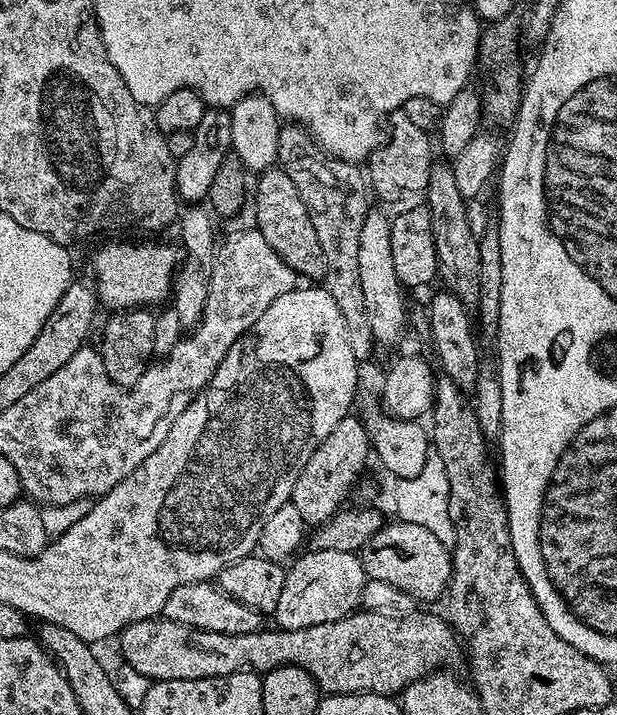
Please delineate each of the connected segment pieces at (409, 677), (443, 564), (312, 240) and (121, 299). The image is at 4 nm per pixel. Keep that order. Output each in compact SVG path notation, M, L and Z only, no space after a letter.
M357 610L352 615L335 620L334 622L322 622L322 626L306 626L302 630L286 630L285 628L269 627L270 630L261 630L259 632L251 632L250 634L214 634L210 630L198 630L194 626L186 626L182 622L170 622L163 618L153 618L151 620L139 620L134 622L128 628L124 629L118 637L120 643L120 652L123 663L130 665L140 672L148 676L152 682L157 680L197 680L198 678L212 678L214 676L225 676L226 674L239 672L241 670L251 670L257 674L263 674L281 668L287 664L293 664L299 668L306 669L313 678L316 679L316 686L324 694L343 694L346 692L377 692L380 696L395 697L404 691L407 684L413 684L418 678L427 676L429 672L434 672L448 666L448 663L456 656L456 648L458 652L458 637L452 631L452 625L443 615L435 616L432 612L423 612L417 610L408 616L399 616L398 618L390 618L386 614L378 614L377 612L366 612Z
M405 520L385 523L359 550L359 558L367 579L390 582L417 602L436 600L448 591L448 579L452 576L452 553L449 545L438 542L426 526L411 524Z
M273 166L259 173L257 180L260 181L257 184L255 181L254 184L254 196L256 192L255 231L260 232L262 238L266 238L266 242L270 242L270 246L274 246L274 254L278 254L278 258L282 258L282 262L286 262L296 272L297 277L309 276L312 279L309 281L319 281L324 274L322 246L318 246L318 234L314 234L314 222L310 222L310 214L298 194L298 190L294 190L294 182L290 182L290 174L286 174L278 166Z
M116 238L113 244L104 244L92 256L92 276L101 305L108 310L148 308L163 305L174 288L178 271L178 252L168 244L135 244L132 240Z

